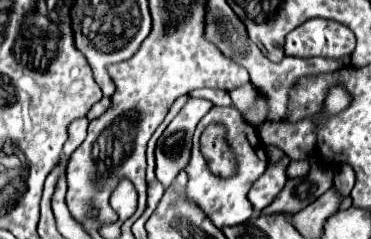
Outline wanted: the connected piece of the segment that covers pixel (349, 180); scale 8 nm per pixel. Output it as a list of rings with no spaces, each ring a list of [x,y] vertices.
[[[348,164],[346,166],[340,166],[338,172],[334,174],[334,187],[339,191],[343,196],[349,196],[352,188],[355,184],[355,173]]]

